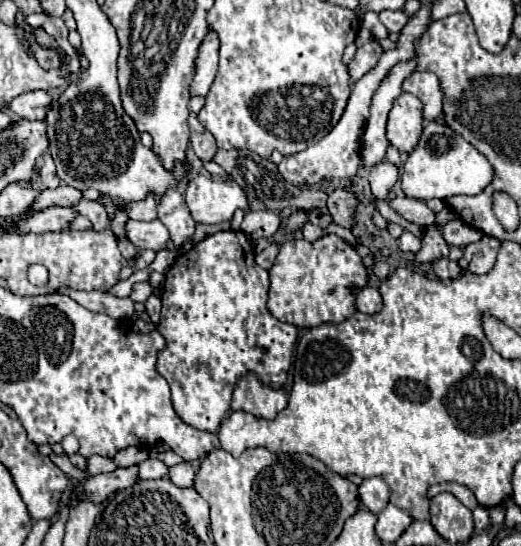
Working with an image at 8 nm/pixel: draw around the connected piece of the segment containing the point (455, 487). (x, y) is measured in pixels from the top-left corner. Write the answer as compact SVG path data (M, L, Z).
M442 483L432 485L427 491L427 498L439 494L439 492L451 492L461 503L469 509L475 509L479 504L474 494L465 486L457 483Z

